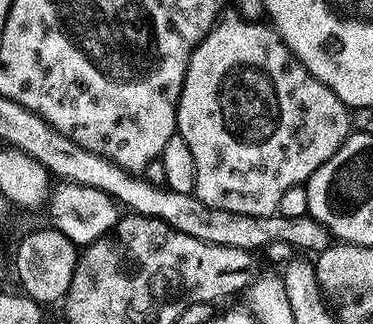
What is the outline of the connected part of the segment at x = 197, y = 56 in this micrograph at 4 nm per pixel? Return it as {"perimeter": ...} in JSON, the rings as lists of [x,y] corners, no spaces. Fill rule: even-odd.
{"perimeter":[[[222,16],[213,26],[213,30],[195,47],[187,67],[181,98],[177,104],[176,133],[185,140],[187,147],[191,147],[191,156],[195,158],[195,195],[200,201],[216,209],[256,217],[274,216],[283,193],[288,188],[304,185],[312,173],[319,171],[319,167],[323,167],[323,163],[327,163],[327,159],[331,159],[331,155],[339,151],[339,147],[347,140],[351,132],[350,106],[345,105],[343,99],[339,99],[339,95],[331,91],[331,87],[319,83],[319,79],[315,79],[315,75],[307,71],[307,67],[303,67],[303,63],[297,60],[297,56],[281,42],[281,37],[272,24],[264,24],[260,25],[257,21],[244,21],[241,17]]]}

